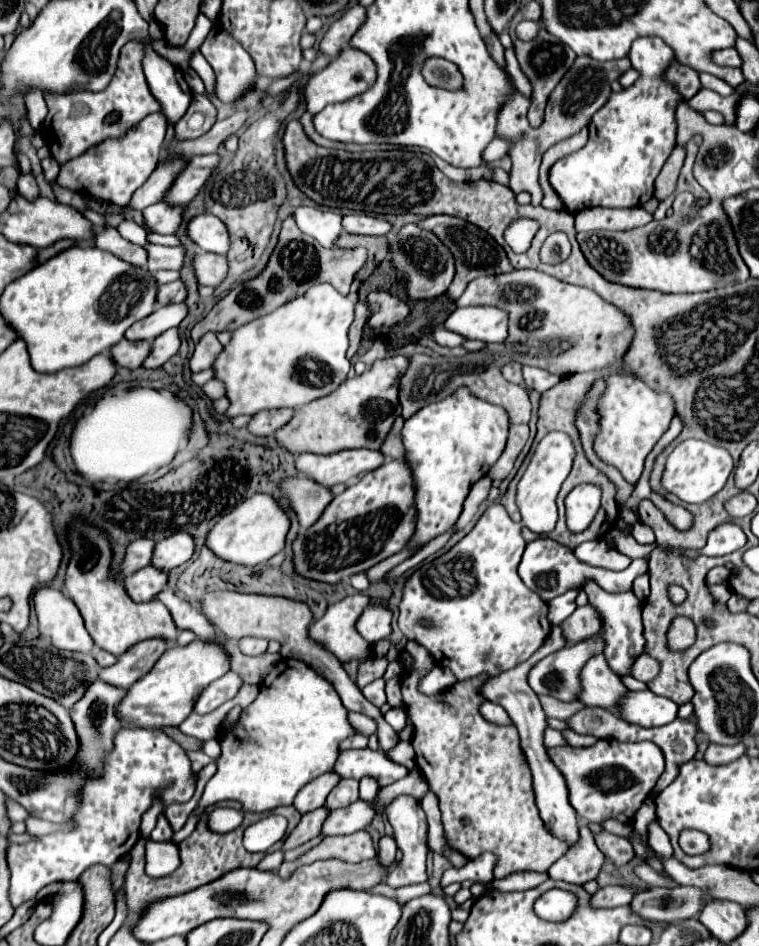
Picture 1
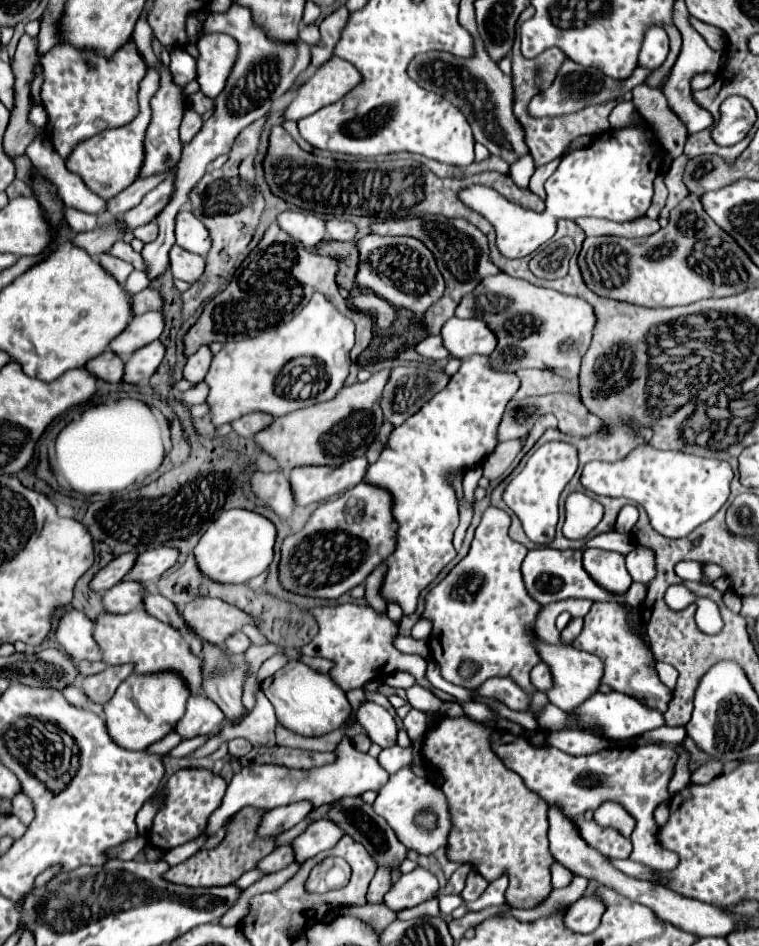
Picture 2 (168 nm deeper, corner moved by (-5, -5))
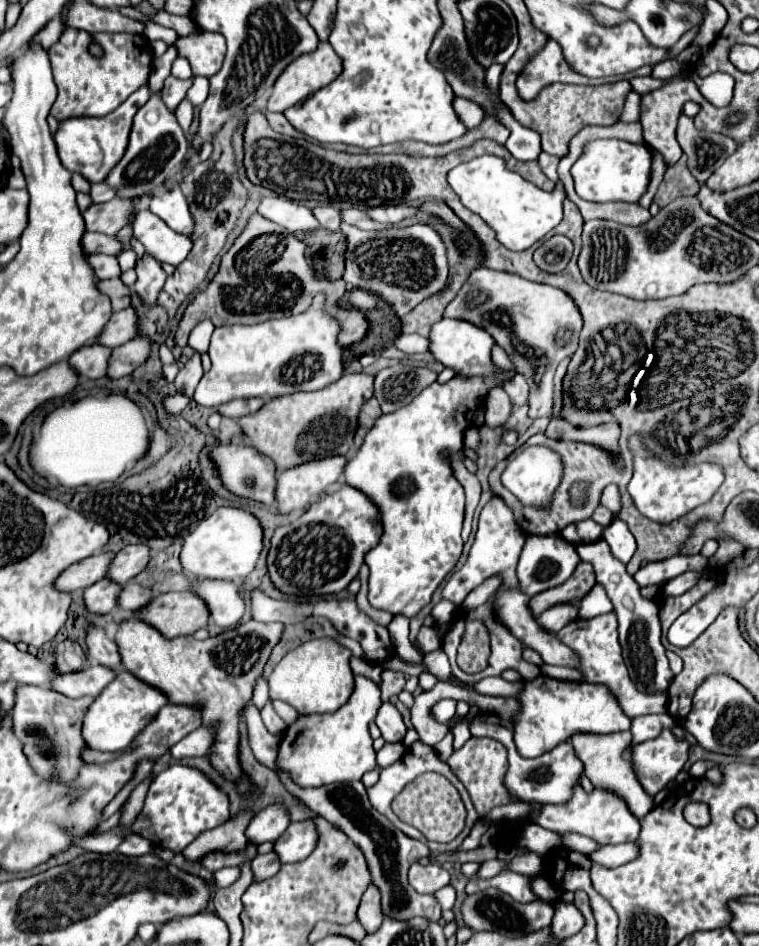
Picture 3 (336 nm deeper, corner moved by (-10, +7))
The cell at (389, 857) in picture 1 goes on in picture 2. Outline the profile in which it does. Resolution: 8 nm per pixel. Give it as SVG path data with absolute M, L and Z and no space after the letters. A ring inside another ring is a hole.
M387 867L383 869L377 869L371 885L369 885L369 891L367 891L367 903L383 903L383 895L387 893L387 889L391 887L391 871Z

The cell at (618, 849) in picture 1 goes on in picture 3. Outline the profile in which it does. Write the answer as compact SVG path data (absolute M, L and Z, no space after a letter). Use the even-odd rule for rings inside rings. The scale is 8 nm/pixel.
M576 789L576 795L572 797L572 801L568 801L568 805L544 805L544 811L540 811L540 817L536 819L536 823L556 833L572 831L572 833L586 835L596 839L602 845L636 841L640 835L640 821L628 811L624 801L600 789L594 789L592 793L586 793L584 789Z

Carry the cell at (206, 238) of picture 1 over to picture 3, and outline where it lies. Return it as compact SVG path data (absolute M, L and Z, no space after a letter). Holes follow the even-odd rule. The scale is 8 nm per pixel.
M180 189L164 191L160 197L152 197L150 211L166 221L168 227L172 227L176 233L182 233L186 237L192 237L194 231L194 217L188 209L186 197Z

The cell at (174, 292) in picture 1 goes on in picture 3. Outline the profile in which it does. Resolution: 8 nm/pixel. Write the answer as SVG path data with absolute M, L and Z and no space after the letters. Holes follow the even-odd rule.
M112 279L112 281L102 281L98 283L100 291L106 293L112 299L112 309L114 311L122 311L126 307L130 307L132 303L132 289L128 289L122 279Z

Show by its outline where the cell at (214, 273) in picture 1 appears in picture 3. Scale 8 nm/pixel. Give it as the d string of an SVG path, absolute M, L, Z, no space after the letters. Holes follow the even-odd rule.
M150 209L140 211L134 219L134 237L150 251L158 261L178 267L192 251L190 237L176 235L160 217Z

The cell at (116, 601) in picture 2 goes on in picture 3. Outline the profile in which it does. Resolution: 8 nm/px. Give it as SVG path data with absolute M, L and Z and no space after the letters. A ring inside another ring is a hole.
M106 577L84 589L84 603L86 603L88 611L92 611L96 615L106 615L116 607L120 591L122 591L122 587L116 581Z

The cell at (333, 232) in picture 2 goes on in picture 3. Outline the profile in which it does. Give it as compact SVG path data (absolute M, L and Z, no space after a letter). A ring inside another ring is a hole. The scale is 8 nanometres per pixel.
M320 205L320 207L314 207L314 215L316 215L316 219L320 221L320 225L324 229L330 229L330 231L340 229L340 223L342 223L340 209L330 207L330 205Z

